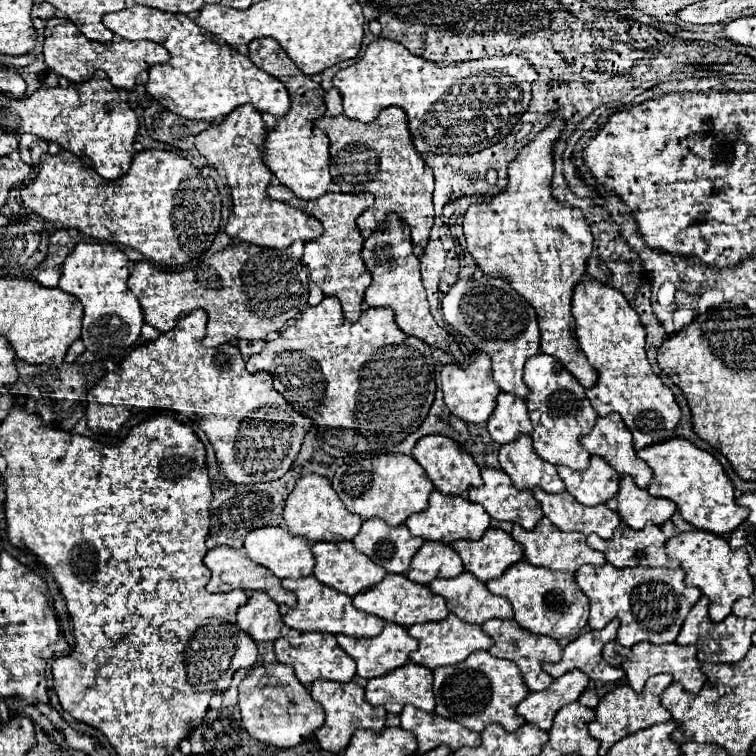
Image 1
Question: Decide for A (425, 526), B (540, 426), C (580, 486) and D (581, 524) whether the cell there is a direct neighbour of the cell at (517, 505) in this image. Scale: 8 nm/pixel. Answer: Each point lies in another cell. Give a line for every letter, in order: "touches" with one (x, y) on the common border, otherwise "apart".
A: touches (479, 504)
B: apart
C: apart
D: touches (537, 502)

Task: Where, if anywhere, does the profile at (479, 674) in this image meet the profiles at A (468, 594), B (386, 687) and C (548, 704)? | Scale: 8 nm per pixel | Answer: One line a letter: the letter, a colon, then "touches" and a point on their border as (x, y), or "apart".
A: apart
B: touches (432, 691)
C: touches (517, 711)

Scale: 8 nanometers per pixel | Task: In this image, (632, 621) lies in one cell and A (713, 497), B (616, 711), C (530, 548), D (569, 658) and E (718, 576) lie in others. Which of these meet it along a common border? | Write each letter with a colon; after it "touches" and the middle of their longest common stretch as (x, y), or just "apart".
A: apart
B: apart
C: touches (589, 564)
D: touches (607, 623)
E: touches (688, 584)

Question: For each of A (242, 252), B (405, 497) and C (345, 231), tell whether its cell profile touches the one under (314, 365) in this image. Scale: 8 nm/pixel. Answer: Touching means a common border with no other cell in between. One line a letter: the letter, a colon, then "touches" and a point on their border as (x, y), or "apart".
A: touches (294, 320)
B: touches (375, 452)
C: touches (342, 310)

